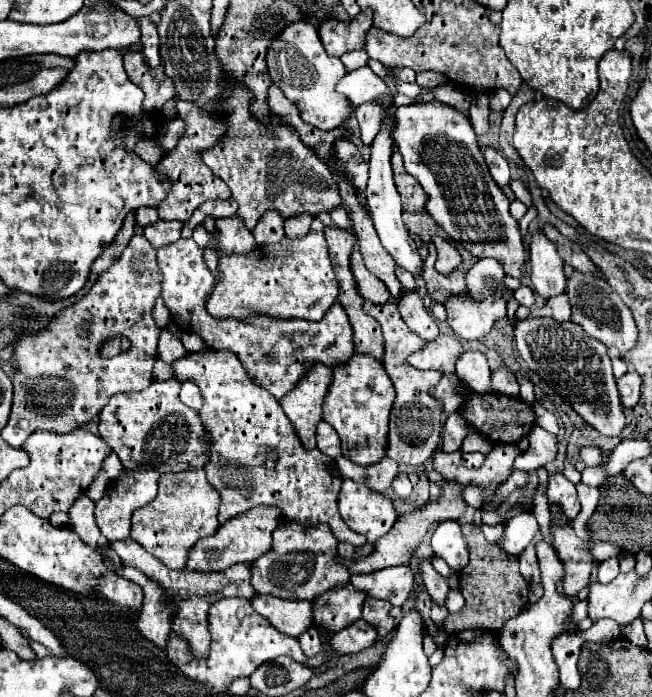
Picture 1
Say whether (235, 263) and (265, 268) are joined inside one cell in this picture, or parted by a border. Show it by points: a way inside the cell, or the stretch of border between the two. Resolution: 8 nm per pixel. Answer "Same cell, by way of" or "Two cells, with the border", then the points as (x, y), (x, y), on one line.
Same cell, by way of (250, 262)

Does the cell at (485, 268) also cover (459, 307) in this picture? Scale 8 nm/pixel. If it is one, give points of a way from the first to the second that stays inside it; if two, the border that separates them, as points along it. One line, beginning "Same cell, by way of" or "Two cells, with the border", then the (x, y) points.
Two cells, with the border (466, 297), (474, 299), (475, 302), (482, 302), (482, 299), (490, 298), (491, 296), (496, 296), (497, 298), (504, 298), (507, 301)

